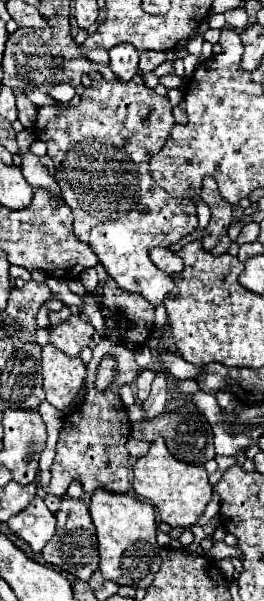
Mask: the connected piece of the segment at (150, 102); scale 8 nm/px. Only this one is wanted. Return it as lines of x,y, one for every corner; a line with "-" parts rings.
137,74
133,80
97,80
85,88
81,104
75,108
41,106
35,122
35,132
39,140
47,144
47,154
53,158
57,172
55,178
61,186
61,198
73,210
73,230
81,242
87,242
99,256
107,274
127,292
137,292
145,296
153,306
161,304
167,294
177,294
173,278
161,272
149,260
147,250
155,246
171,246
185,234
197,228
197,210
189,198
173,198
169,192
159,188
149,174
149,160
165,144
171,128
175,126
171,114
171,102
143,84

